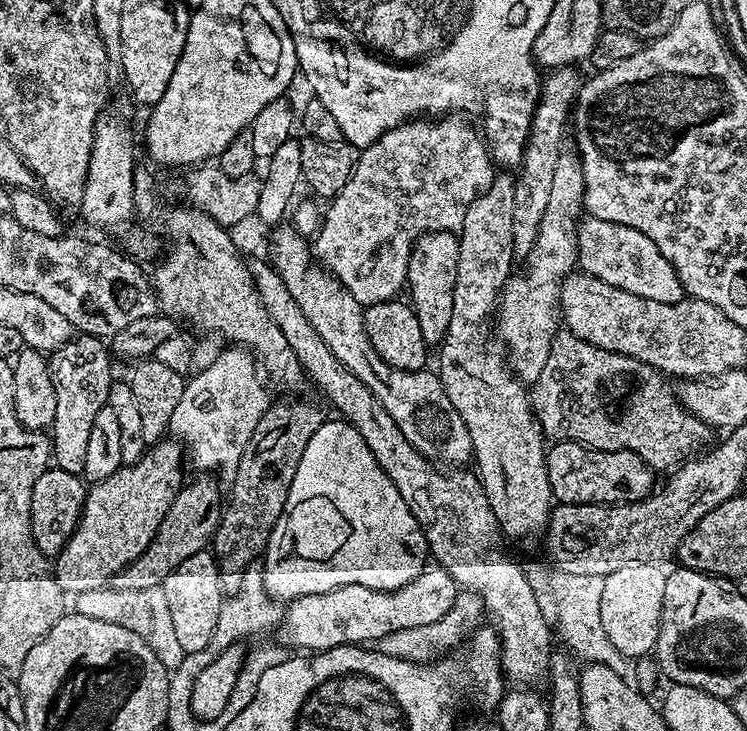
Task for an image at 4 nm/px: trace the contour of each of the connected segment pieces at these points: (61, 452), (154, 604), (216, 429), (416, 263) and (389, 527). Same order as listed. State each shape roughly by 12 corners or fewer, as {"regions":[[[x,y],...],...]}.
{"regions":[[[99,336],[51,353],[55,467],[83,477],[114,383]],[[163,587],[75,593],[75,615],[126,626],[164,668],[182,666]],[[218,353],[168,432],[200,474],[235,473],[270,406],[256,357]],[[425,232],[407,291],[422,338],[441,343],[454,314],[459,239]],[[343,418],[306,442],[262,557],[273,601],[394,592],[428,540]]]}

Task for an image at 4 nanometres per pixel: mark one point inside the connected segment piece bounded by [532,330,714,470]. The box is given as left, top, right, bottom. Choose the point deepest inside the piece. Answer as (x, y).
(606, 401)

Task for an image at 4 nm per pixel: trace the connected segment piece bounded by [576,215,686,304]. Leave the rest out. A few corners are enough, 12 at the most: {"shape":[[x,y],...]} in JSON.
{"shape":[[585,215],[579,271],[673,304],[686,293],[642,230]]}

